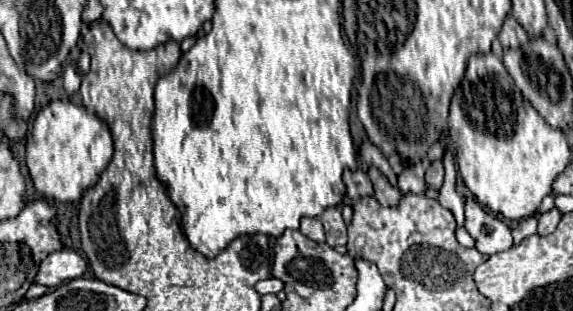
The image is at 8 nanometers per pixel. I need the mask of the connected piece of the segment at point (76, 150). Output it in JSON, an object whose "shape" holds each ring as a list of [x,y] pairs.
{"shape":[[[68,99],[48,103],[34,119],[32,135],[26,141],[26,165],[34,187],[56,201],[76,203],[86,189],[96,185],[100,173],[112,159],[112,133],[106,121],[84,105]]]}

